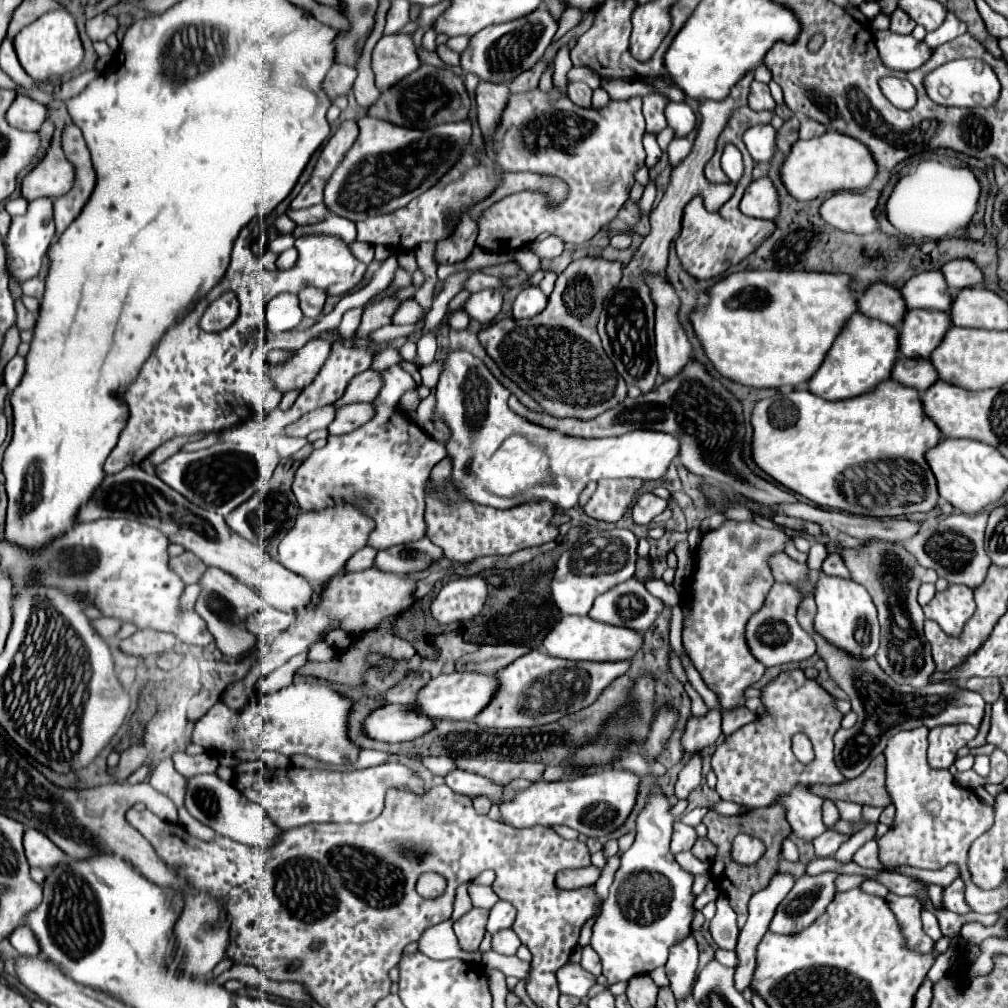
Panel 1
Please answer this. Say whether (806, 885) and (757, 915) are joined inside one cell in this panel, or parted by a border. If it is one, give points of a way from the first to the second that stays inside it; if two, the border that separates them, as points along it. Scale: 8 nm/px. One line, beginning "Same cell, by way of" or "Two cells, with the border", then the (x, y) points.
Two cells, with the border (769, 929), (770, 922), (776, 913), (776, 908), (790, 893), (795, 881)

